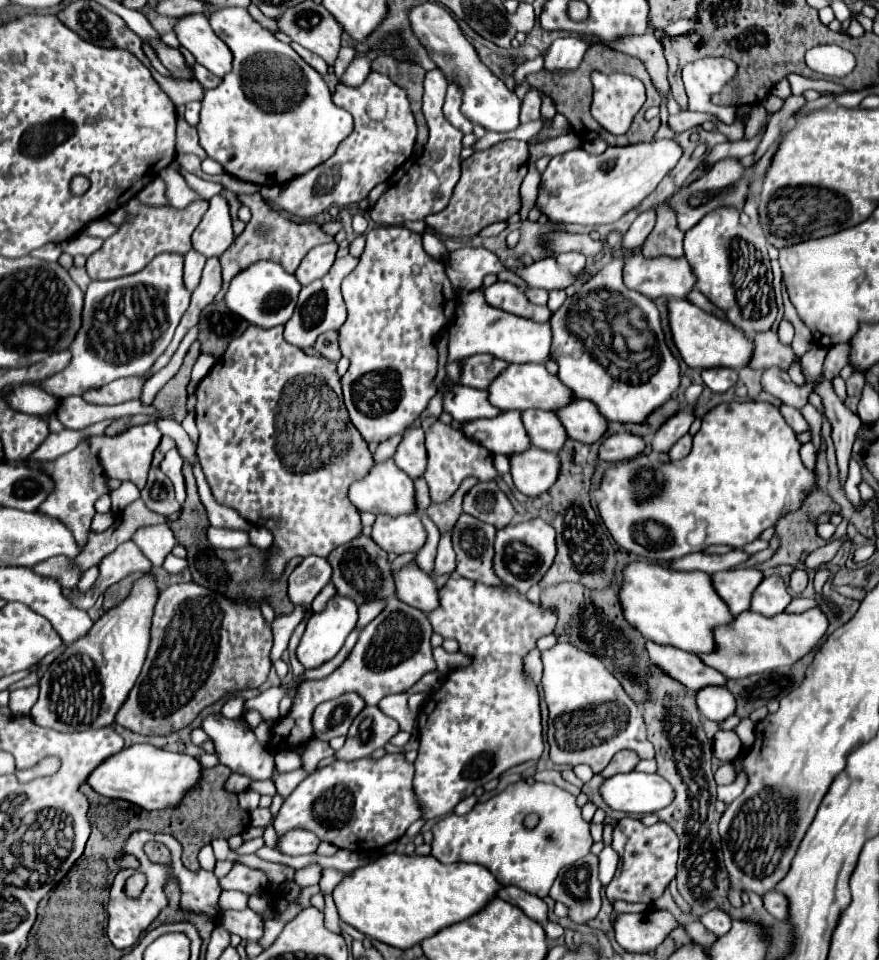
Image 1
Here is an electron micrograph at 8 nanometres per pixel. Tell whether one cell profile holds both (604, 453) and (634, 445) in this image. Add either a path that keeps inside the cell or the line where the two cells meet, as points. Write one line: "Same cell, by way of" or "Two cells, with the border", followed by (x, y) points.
Same cell, by way of (608, 454)

